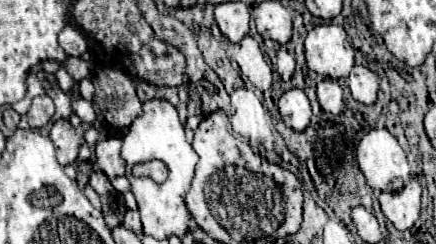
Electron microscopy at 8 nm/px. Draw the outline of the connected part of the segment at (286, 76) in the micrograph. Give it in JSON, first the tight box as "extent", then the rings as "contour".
{"extent":[275,47,295,81],"contour":[[[281,47],[281,49],[277,51],[275,69],[277,69],[277,73],[281,75],[283,81],[289,81],[291,75],[293,75],[293,71],[295,71],[295,59],[293,59],[293,55],[291,55],[285,47]]]}

